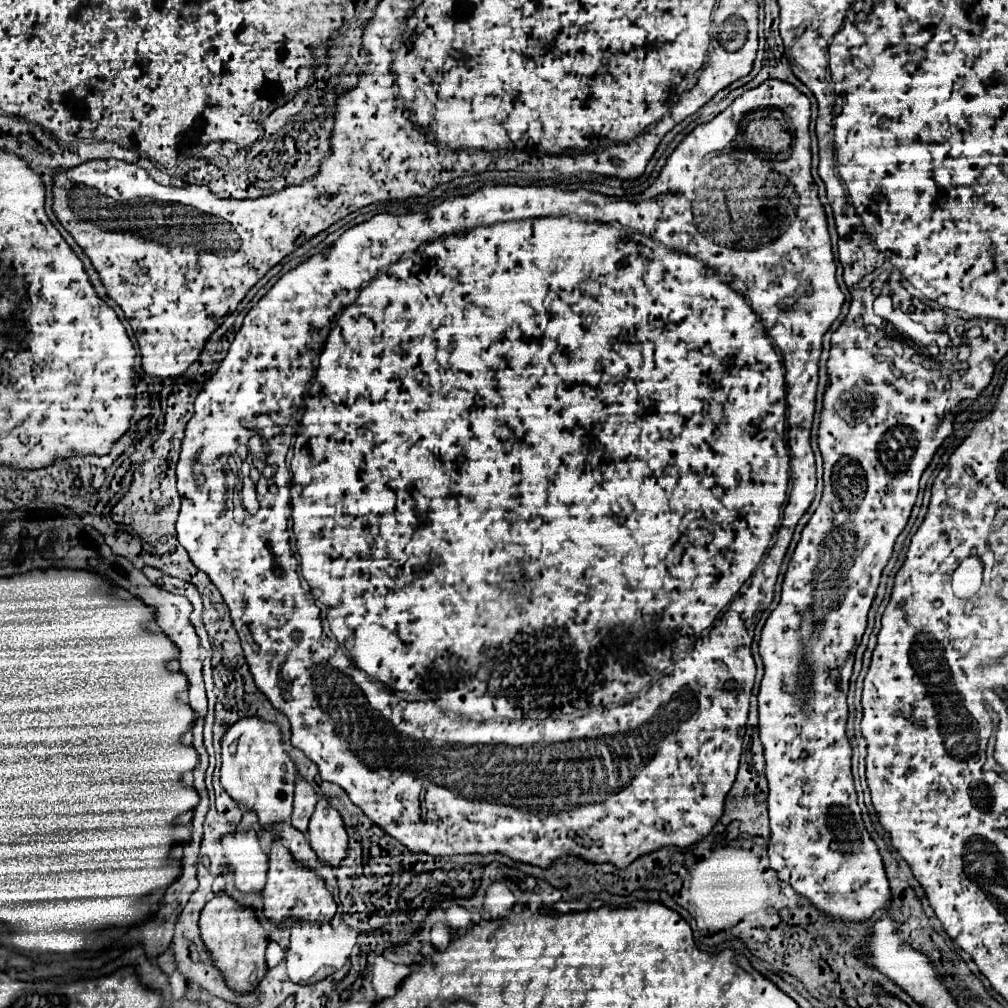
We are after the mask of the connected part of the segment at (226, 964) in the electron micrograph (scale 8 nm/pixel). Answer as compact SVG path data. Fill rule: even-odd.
M217 894L211 902L205 904L201 912L199 934L207 952L213 958L215 968L221 972L227 988L231 988L237 994L247 994L259 986L259 982L267 972L267 964L265 964L267 936L253 908L241 908L227 894Z

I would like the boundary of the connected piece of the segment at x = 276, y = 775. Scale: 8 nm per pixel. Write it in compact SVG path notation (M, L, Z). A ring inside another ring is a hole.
M243 718L229 728L221 742L221 786L235 804L257 814L261 828L289 822L295 780L297 770L291 758L283 752L281 732L275 724L259 718Z

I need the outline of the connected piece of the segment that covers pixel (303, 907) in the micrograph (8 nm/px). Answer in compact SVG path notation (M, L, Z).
M281 840L273 842L271 854L269 854L269 872L267 872L267 886L263 890L263 914L267 920L271 920L277 926L283 926L285 922L305 920L305 922L331 922L335 916L335 902L331 892L325 888L325 882L309 868L301 866L293 860L289 850L283 846Z

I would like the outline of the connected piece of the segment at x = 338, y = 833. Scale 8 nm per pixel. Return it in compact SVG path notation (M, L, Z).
M321 798L321 800L317 802L317 806L315 806L315 812L313 812L311 822L309 822L309 832L307 832L307 836L309 836L311 848L315 850L317 858L319 858L323 864L337 868L337 866L341 866L341 860L347 858L347 838L349 838L349 836L347 836L347 832L345 832L343 820L341 820L339 812L333 810L331 804L329 804L327 800L323 800L323 798Z

